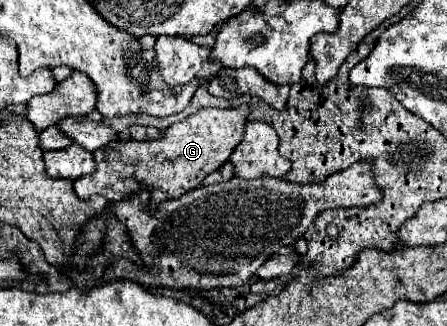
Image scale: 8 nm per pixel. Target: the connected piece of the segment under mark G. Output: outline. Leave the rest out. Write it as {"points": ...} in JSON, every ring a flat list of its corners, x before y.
{"points":[[247,104,237,108,201,108,193,116,167,128,167,132,159,134,157,140,113,140,107,148,93,152,97,172,75,180,75,194,83,200,93,194,101,194,115,202,129,192,151,186,151,206,165,198,177,198,181,192,197,188,211,170,229,160,235,146,243,140,249,114,251,108]]}

